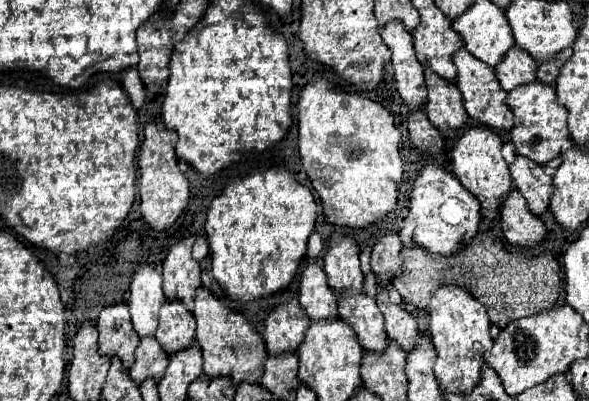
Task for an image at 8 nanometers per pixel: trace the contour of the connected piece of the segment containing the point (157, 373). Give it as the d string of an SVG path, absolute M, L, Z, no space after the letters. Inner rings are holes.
M141 338L137 352L135 352L135 362L129 368L131 378L141 384L145 378L155 378L159 380L165 374L169 356L165 354L165 350L161 348L161 344L157 342L157 338Z

